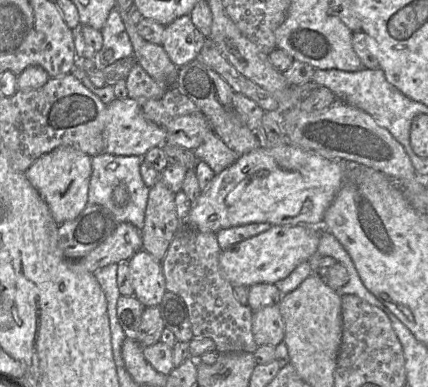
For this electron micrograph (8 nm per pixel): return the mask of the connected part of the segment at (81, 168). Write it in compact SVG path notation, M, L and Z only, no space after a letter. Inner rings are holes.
M59 146L39 157L25 172L31 185L47 203L57 224L75 219L88 204L91 157L75 148Z

